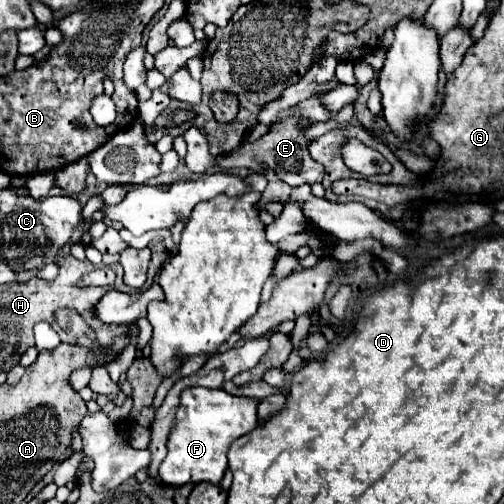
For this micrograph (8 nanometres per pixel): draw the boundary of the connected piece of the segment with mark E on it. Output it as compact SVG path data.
M291 115L283 121L279 121L277 125L273 125L269 129L269 133L265 133L261 139L253 141L253 143L243 143L241 147L237 147L231 153L219 155L217 157L217 165L225 167L225 169L233 169L233 167L245 167L251 171L259 171L265 163L267 167L271 167L277 177L289 185L301 185L301 183L315 183L323 179L323 167L321 163L317 163L311 155L309 155L309 143L311 139L305 137L305 129L309 129L313 123L307 117L301 115Z

